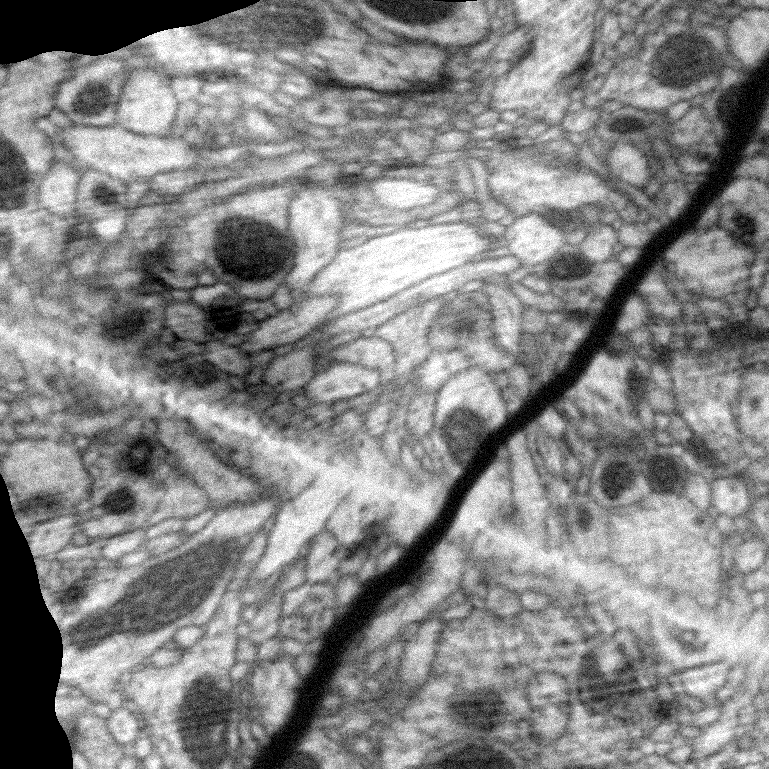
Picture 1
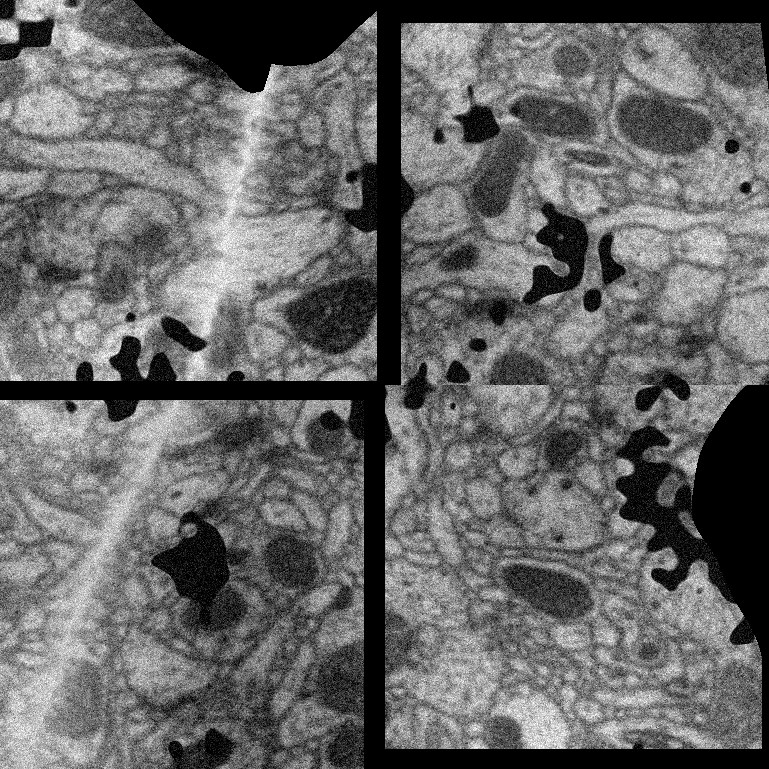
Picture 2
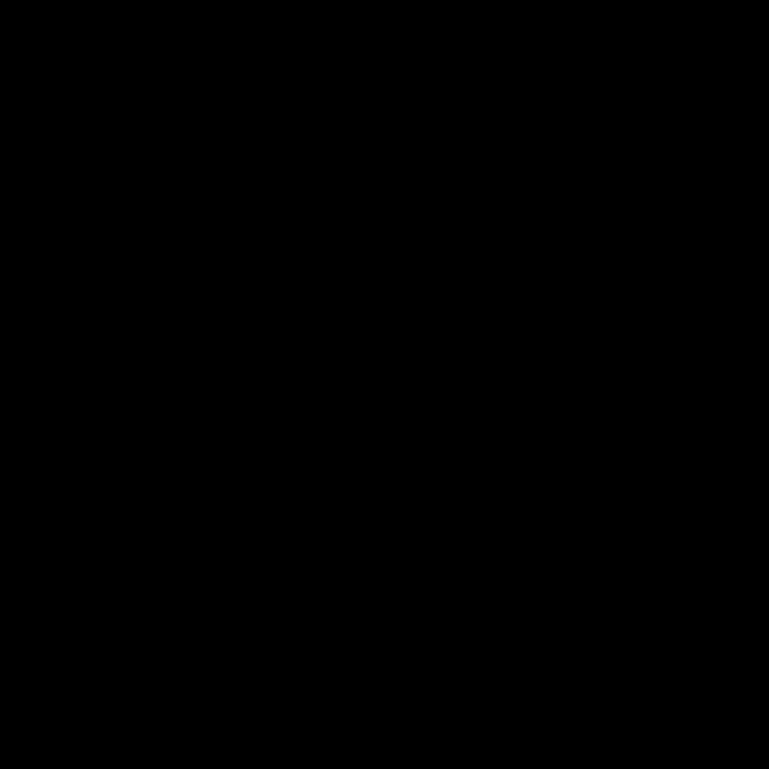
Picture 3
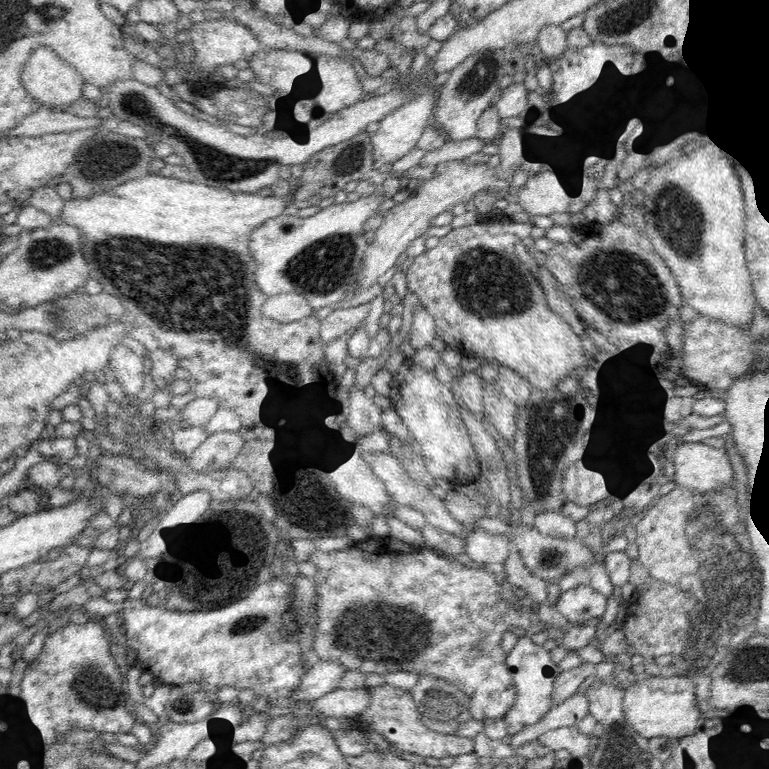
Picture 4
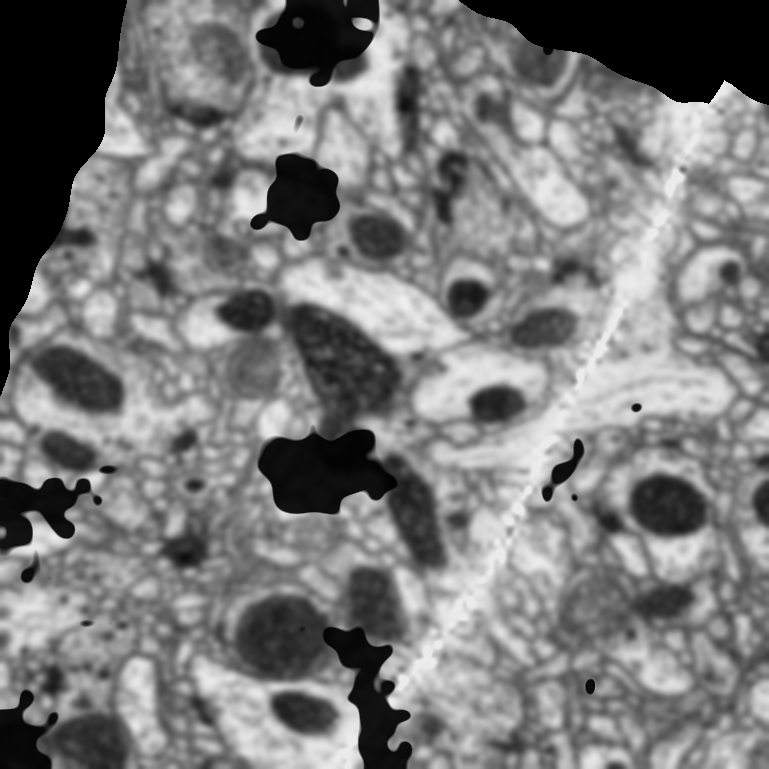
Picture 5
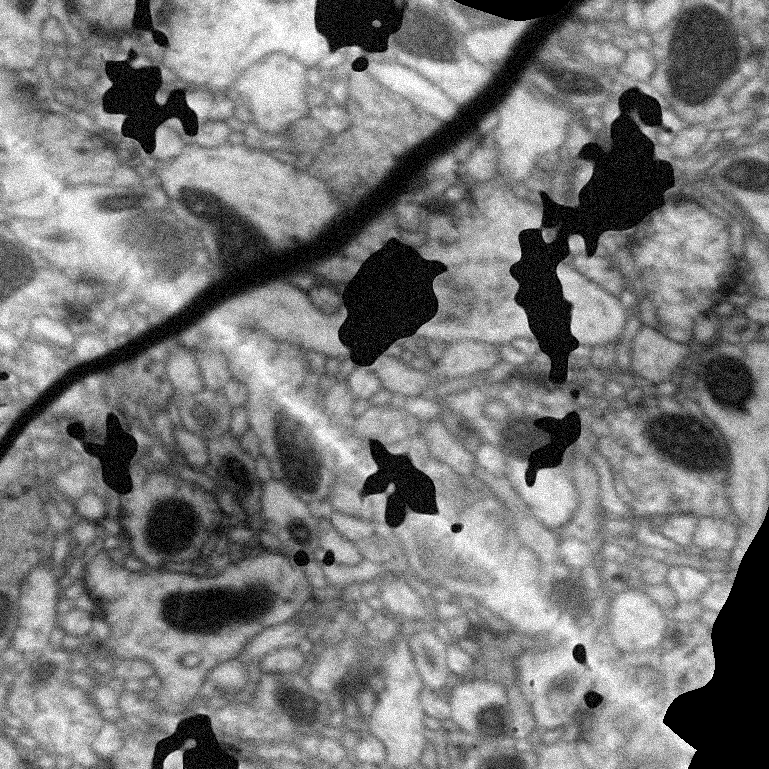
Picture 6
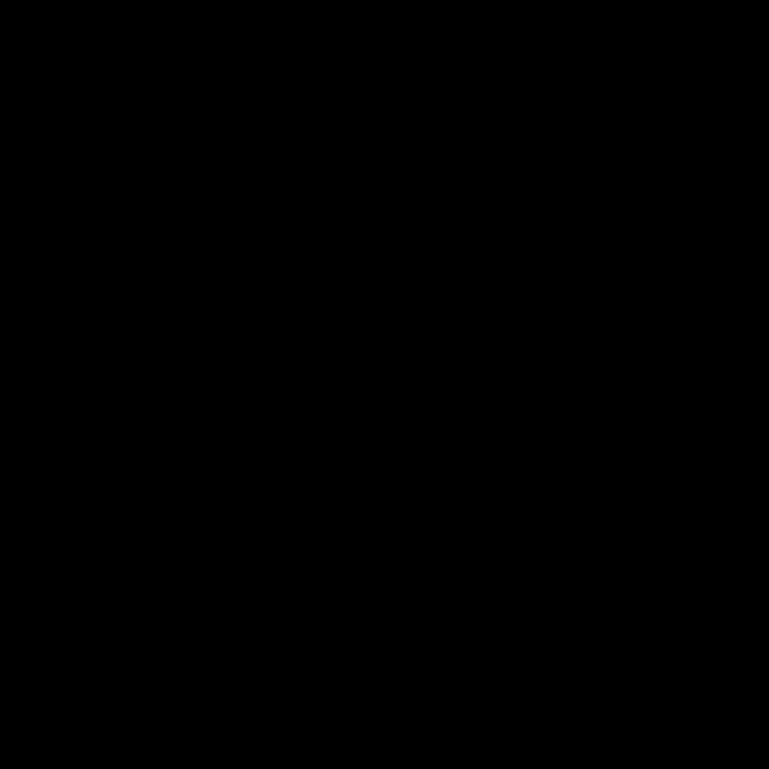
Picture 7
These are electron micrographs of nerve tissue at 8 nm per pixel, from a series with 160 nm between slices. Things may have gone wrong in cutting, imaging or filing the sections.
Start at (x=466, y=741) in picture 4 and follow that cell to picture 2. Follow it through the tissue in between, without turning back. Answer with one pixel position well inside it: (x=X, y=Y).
(x=358, y=754)

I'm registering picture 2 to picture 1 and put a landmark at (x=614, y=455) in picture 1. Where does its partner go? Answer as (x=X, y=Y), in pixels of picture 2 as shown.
(x=507, y=434)

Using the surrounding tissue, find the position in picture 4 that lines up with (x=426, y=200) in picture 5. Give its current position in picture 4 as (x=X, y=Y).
(x=163, y=116)

